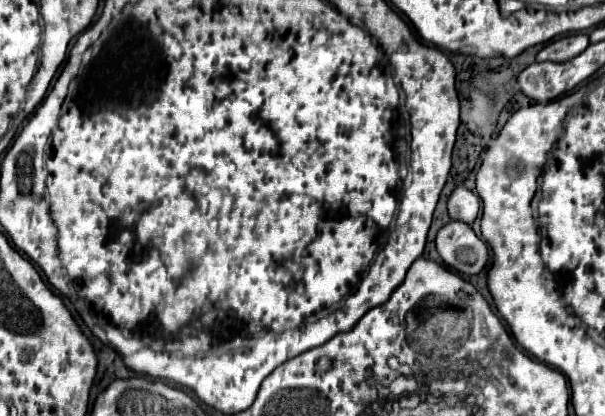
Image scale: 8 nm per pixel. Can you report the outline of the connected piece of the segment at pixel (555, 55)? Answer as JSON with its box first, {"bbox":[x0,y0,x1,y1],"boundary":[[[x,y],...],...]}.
{"bbox":[536,33,588,63],"boundary":[[[574,33],[556,41],[550,41],[538,55],[536,61],[554,61],[554,63],[564,63],[570,61],[572,57],[580,55],[588,47],[588,35],[584,33]]]}

